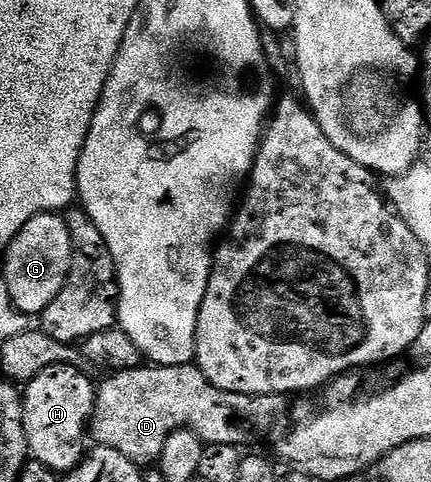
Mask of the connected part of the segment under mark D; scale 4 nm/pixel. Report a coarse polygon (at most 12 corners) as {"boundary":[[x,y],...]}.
{"boundary":[[192,362],[110,373],[96,445],[151,466],[169,434],[246,445],[281,396],[217,390]]}

